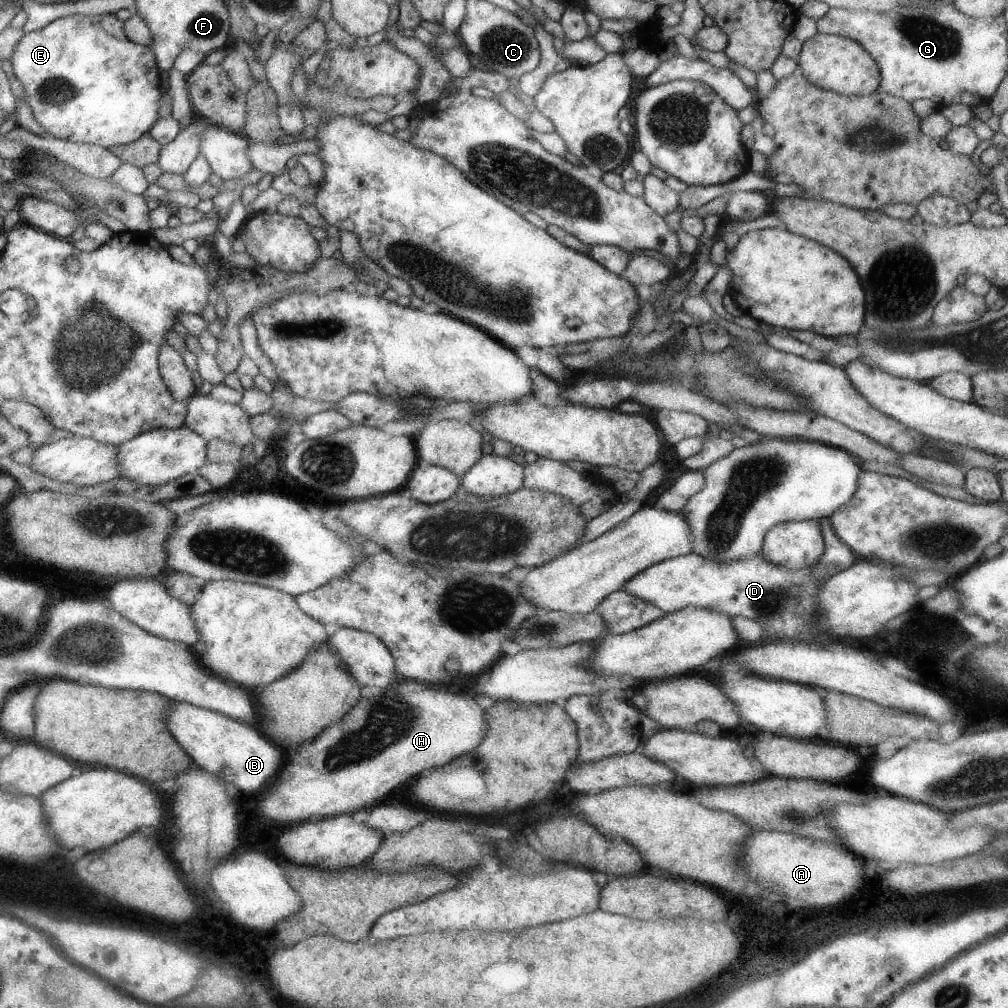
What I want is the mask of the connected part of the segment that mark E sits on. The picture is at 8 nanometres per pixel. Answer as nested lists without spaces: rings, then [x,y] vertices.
[[[73,14],[52,20],[49,24],[45,24],[43,28],[24,34],[21,40],[17,41],[15,52],[11,54],[10,58],[11,68],[14,76],[23,87],[23,94],[26,96],[27,106],[30,106],[33,118],[37,121],[37,124],[47,132],[47,135],[61,140],[69,140],[69,142],[75,144],[85,143],[108,149],[109,147],[129,144],[131,141],[139,138],[144,132],[148,132],[153,124],[155,124],[155,121],[159,118],[159,110],[161,107],[160,71],[159,68],[157,68],[157,64],[155,64],[155,56],[153,56],[151,48],[131,42],[123,32],[123,23],[122,20],[116,18],[115,14]]]

